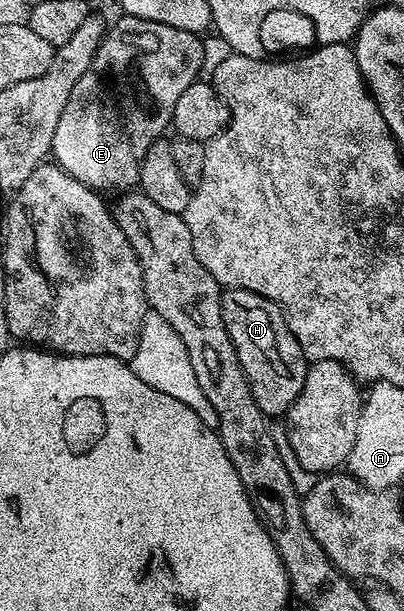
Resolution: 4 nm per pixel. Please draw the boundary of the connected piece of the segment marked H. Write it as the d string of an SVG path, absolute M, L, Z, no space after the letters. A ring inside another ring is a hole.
M232 287L223 291L223 320L257 405L268 417L286 416L305 385L309 366L297 337L293 337L289 329L287 316L273 301L252 291Z

